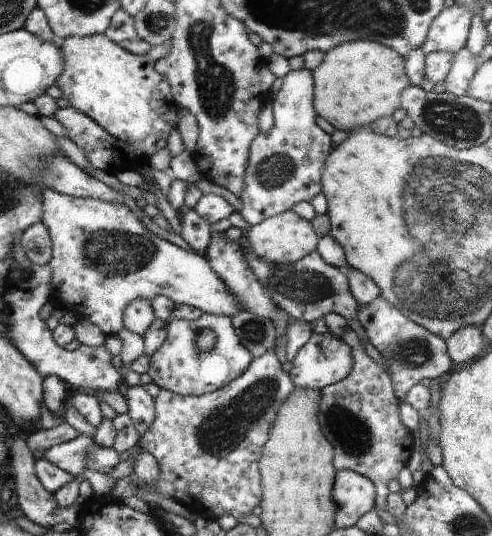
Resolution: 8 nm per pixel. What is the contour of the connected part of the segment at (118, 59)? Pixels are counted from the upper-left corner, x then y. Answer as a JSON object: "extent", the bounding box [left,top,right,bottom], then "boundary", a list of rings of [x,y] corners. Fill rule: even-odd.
{"extent":[55,34,180,158],"boundary":[[[95,34],[85,37],[68,37],[63,40],[61,49],[64,53],[64,70],[63,73],[57,78],[55,85],[61,89],[63,92],[63,98],[69,99],[71,105],[81,113],[88,115],[91,119],[95,120],[95,123],[98,123],[105,129],[105,131],[112,135],[114,138],[117,138],[120,142],[125,144],[135,145],[135,152],[142,154],[146,158],[151,157],[156,151],[166,147],[168,142],[168,137],[171,135],[171,131],[177,130],[177,121],[179,121],[179,108],[180,106],[175,101],[173,94],[170,90],[169,82],[167,78],[156,70],[156,61],[158,59],[164,58],[164,55],[167,55],[167,52],[170,48],[170,41],[165,42],[164,44],[152,47],[145,55],[135,55],[131,52],[128,52],[126,49],[123,49],[120,45],[117,45],[114,41],[107,39],[105,34]]]}

